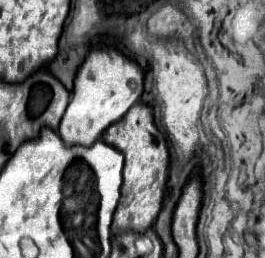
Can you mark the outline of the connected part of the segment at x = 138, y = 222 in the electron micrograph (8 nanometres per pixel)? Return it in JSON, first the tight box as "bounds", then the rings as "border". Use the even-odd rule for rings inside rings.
{"bounds":[102,102,170,234],"border":[[[138,102],[132,112],[128,112],[122,120],[112,124],[104,134],[102,140],[116,146],[124,154],[124,182],[122,182],[122,196],[118,208],[114,212],[112,232],[118,234],[122,230],[146,232],[158,218],[164,202],[164,190],[168,182],[168,166],[170,166],[170,152],[166,136],[156,128],[152,108],[144,102]]]}

